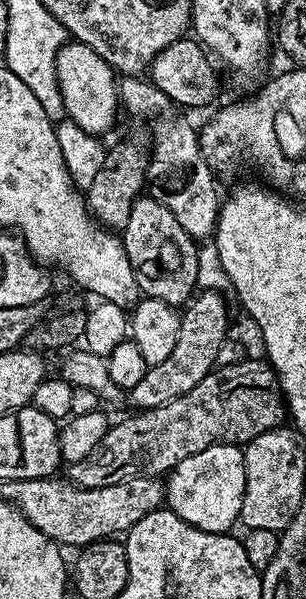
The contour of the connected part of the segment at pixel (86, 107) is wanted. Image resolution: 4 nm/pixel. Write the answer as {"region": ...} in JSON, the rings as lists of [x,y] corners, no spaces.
{"region":[[[67,41],[56,56],[55,71],[58,74],[58,88],[63,94],[65,117],[80,124],[89,134],[106,136],[114,126],[114,117],[120,114],[120,82],[116,72],[88,44]]]}

